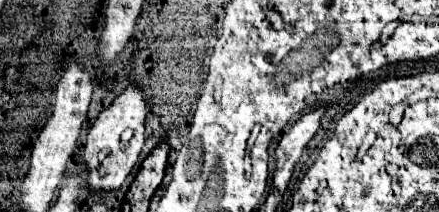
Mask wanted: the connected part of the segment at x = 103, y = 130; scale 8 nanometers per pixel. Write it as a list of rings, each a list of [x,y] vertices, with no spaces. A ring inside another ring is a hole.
[[[128,85],[124,89],[124,93],[120,97],[116,97],[116,101],[108,109],[104,109],[98,115],[98,119],[92,123],[92,127],[86,135],[82,155],[80,155],[80,163],[88,171],[86,187],[90,189],[90,193],[100,195],[100,193],[110,193],[110,191],[116,191],[116,189],[122,187],[122,183],[126,181],[126,177],[130,175],[130,171],[138,163],[140,151],[144,147],[144,119],[146,119],[146,113],[148,113],[148,107],[146,107],[142,91],[136,85]],[[126,129],[132,129],[134,137],[130,139],[128,147],[122,149],[120,137]]]

